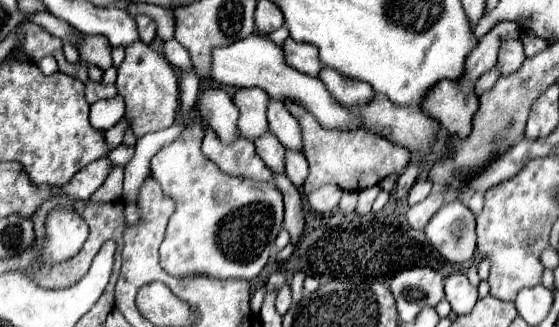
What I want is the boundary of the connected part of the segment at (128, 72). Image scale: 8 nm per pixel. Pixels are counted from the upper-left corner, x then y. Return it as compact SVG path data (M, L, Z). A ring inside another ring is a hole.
M132 42L126 46L126 58L118 68L118 80L116 80L118 94L126 102L126 116L130 120L130 128L136 138L142 138L148 132L164 130L174 124L178 114L178 78L174 68L168 64L168 60L154 52L150 46L138 42Z

